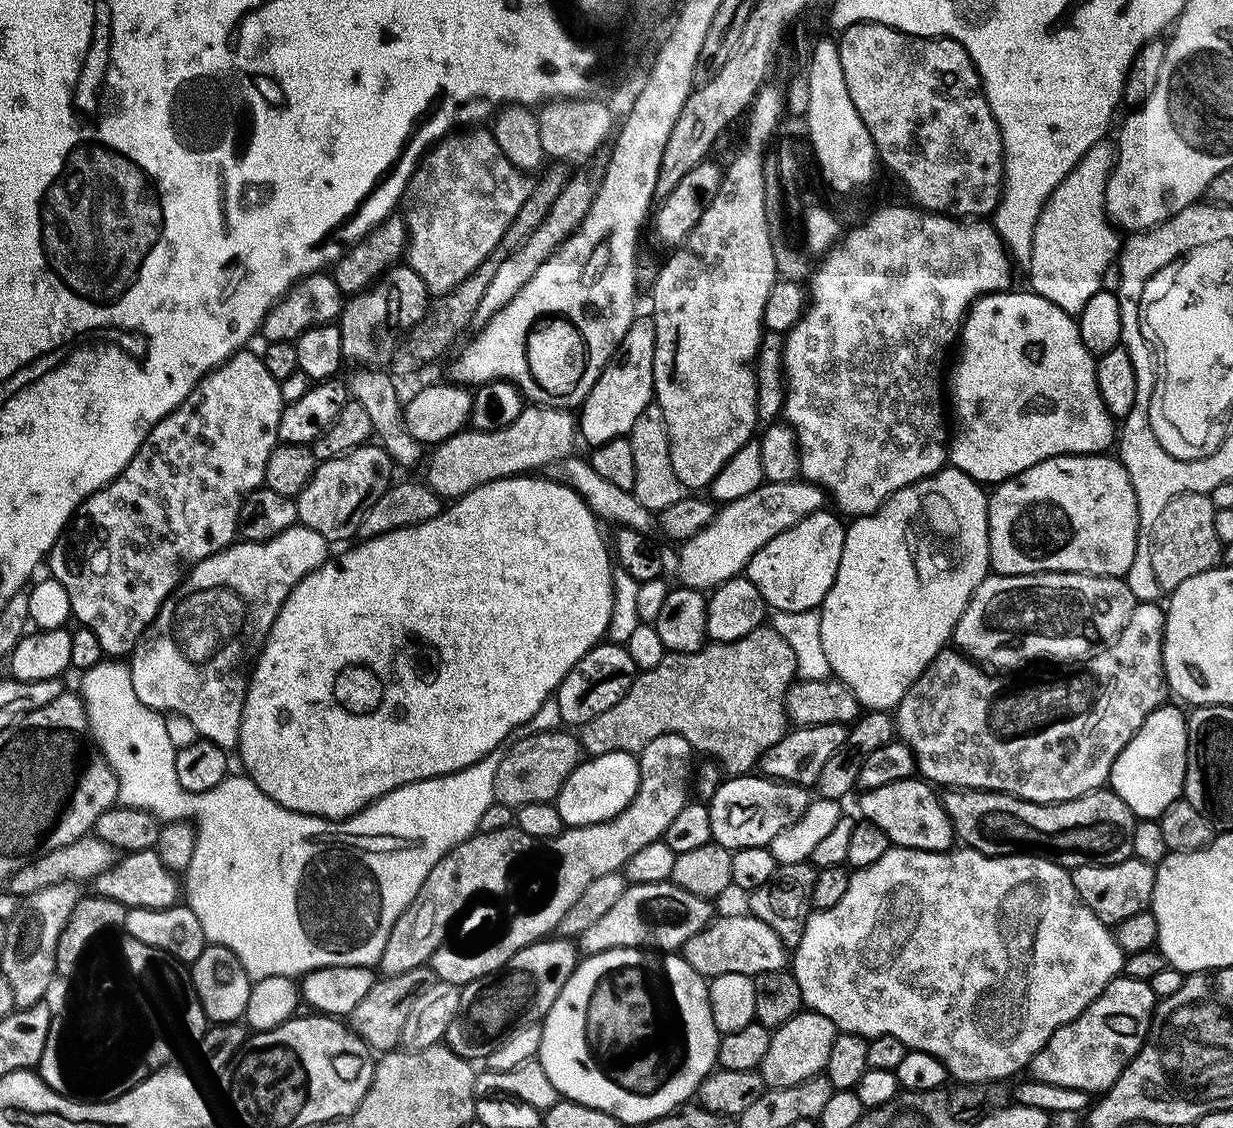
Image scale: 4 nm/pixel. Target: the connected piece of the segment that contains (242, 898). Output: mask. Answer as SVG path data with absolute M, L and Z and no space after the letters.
M105 658L92 668L83 669L78 694L84 699L88 721L92 727L92 736L104 757L108 759L108 765L116 772L118 778L118 800L125 808L144 808L150 814L154 814L162 822L170 820L191 820L196 827L196 845L194 854L190 858L186 869L186 904L198 914L198 922L202 922L204 938L208 944L221 944L228 948L242 962L246 974L253 981L271 976L290 976L300 978L305 973L318 970L320 967L346 966L372 968L379 965L382 958L382 950L386 950L386 942L390 938L390 930L394 930L394 922L410 906L412 899L418 894L422 882L426 882L426 874L434 870L434 866L447 854L455 844L473 835L478 826L478 818L482 818L486 806L494 803L492 787L494 786L494 774L498 774L498 762L501 755L495 751L486 754L478 762L466 766L457 772L451 772L445 776L435 776L429 780L419 780L413 784L404 784L380 796L372 804L366 805L361 812L355 812L344 820L327 820L324 816L307 816L301 812L295 812L289 808L283 808L278 802L274 802L265 792L254 783L247 774L230 774L214 790L205 792L191 792L182 790L178 782L178 773L174 771L174 758L177 748L171 744L170 737L166 734L166 722L164 716L155 712L150 706L138 702L138 694L134 694L134 682L132 681L132 669L123 659Z

